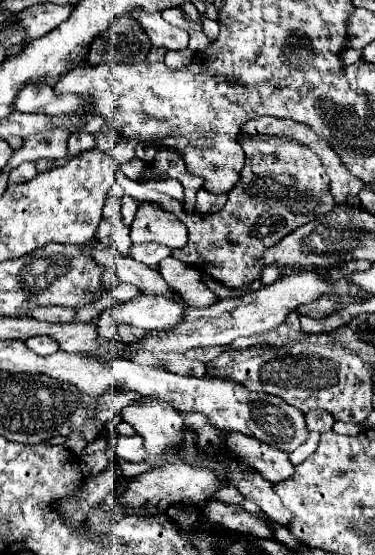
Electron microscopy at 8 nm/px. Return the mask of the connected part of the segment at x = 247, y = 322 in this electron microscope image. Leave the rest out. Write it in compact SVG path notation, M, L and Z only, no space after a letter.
M316 271L292 273L286 279L278 279L268 287L252 291L238 299L222 299L210 307L186 307L184 321L180 327L172 331L152 331L142 341L128 345L130 349L150 349L150 351L176 351L186 353L194 347L212 347L212 345L230 345L238 337L260 335L282 325L290 311L294 311L302 303L310 303L312 299L330 291L330 281L318 277Z

